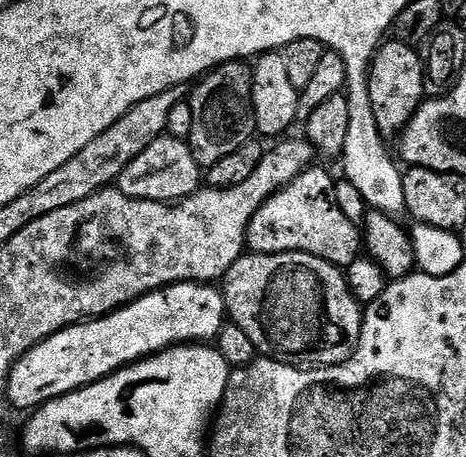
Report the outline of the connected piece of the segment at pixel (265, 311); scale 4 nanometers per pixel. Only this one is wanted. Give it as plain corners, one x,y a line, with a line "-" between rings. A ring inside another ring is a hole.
245,252
222,278
224,308
231,324
242,327
257,354
286,359
297,367
341,365
352,358
364,323
362,306
354,299
345,270
305,253

